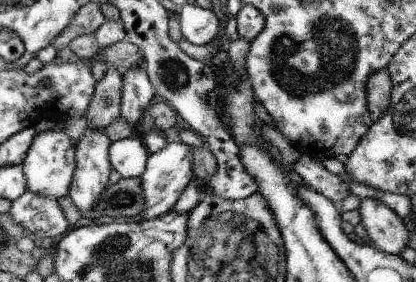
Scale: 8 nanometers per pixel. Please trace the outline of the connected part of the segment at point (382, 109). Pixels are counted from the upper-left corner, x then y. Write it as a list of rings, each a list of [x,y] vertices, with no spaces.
[[[387,68],[376,71],[372,76],[368,76],[366,81],[366,96],[368,110],[373,122],[385,114],[390,102],[392,83]]]

